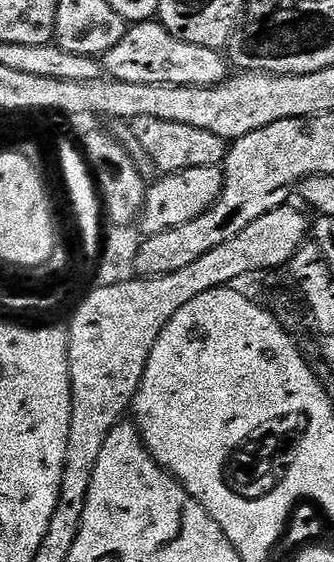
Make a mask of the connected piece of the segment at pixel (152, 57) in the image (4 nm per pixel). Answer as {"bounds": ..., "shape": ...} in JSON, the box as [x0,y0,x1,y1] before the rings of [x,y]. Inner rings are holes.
{"bounds":[101,20,229,87],"shape":[[[154,20],[132,24],[121,43],[103,54],[101,64],[110,80],[121,83],[213,87],[227,80],[229,76],[229,62],[220,50],[185,43],[174,37],[162,23]]]}

